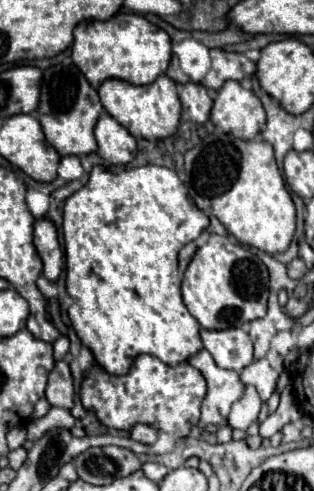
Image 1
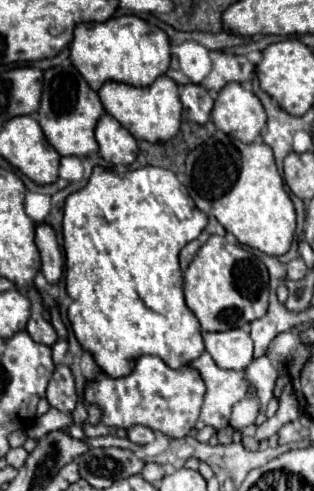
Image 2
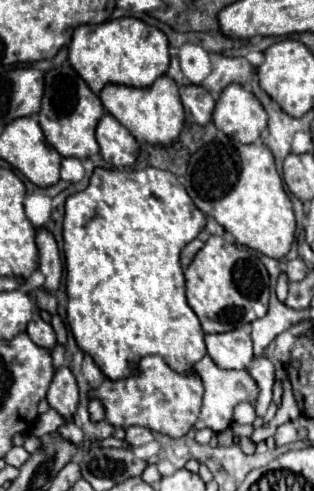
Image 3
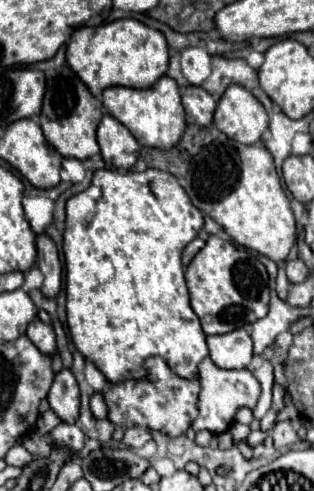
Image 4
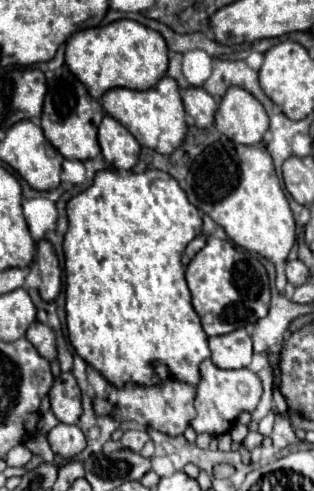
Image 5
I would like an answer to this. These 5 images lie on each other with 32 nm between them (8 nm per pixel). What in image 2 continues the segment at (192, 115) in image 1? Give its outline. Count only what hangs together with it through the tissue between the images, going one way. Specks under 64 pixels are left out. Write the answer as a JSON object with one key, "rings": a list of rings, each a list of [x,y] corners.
{"rings":[[[200,84],[180,86],[180,100],[182,100],[182,106],[192,122],[206,124],[210,120],[214,100],[206,88],[202,88]]]}

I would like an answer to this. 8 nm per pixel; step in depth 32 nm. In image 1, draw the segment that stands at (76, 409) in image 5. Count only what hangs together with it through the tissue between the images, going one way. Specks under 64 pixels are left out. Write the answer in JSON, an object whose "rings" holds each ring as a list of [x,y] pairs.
{"rings":[[[64,360],[56,362],[54,370],[50,372],[48,386],[46,386],[46,398],[50,406],[64,408],[64,410],[70,410],[74,404],[74,380]]]}

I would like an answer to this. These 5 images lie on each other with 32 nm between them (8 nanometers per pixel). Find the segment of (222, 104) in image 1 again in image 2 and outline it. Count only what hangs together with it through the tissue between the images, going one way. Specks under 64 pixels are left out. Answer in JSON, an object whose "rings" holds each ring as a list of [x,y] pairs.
{"rings":[[[230,82],[218,94],[212,110],[212,122],[224,134],[248,144],[254,142],[266,126],[266,112],[252,92]]]}

